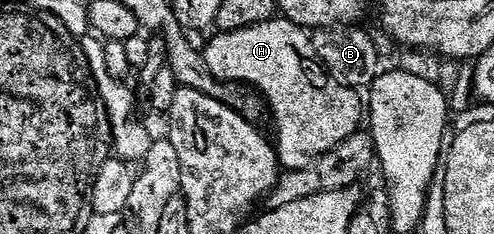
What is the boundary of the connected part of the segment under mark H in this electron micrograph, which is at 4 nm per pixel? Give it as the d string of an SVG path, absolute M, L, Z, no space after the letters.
M273 20L259 22L257 26L250 28L220 32L215 36L217 38L202 50L210 72L221 82L237 84L249 82L264 93L265 100L272 105L272 118L276 121L276 138L274 137L276 156L280 159L284 170L306 168L313 158L330 152L338 144L342 144L342 140L346 140L361 129L360 117L365 117L366 114L361 95L359 98L356 95L359 93L353 87L343 86L324 69L316 57L314 44L305 27L295 26L287 20Z

